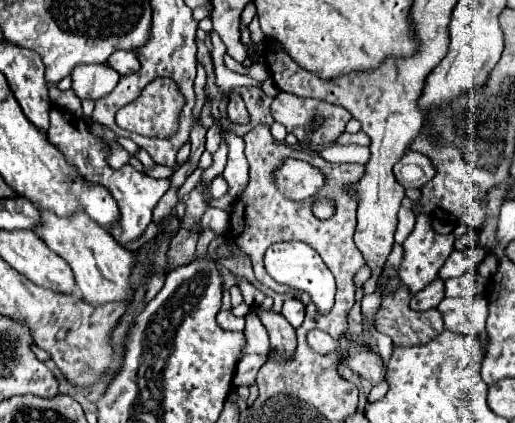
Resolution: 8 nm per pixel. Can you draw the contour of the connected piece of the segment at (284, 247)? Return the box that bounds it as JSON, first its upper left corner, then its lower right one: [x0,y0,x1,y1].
[264,242,336,312]

